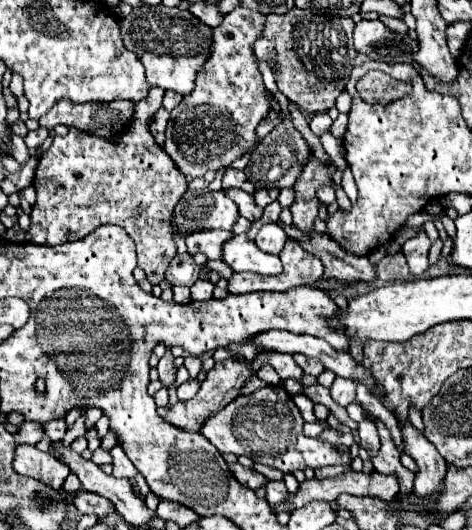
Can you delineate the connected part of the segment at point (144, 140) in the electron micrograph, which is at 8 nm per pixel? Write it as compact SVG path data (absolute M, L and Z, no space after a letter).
M150 88L148 96L134 104L134 116L128 128L118 138L90 136L86 132L78 132L76 128L70 128L68 136L64 138L54 136L52 146L40 156L40 164L32 182L38 198L30 214L32 224L26 230L26 242L40 246L56 246L80 240L92 230L96 230L96 226L118 224L130 234L136 244L138 268L146 272L148 280L154 286L164 280L166 268L176 254L176 244L172 236L172 212L182 194L186 192L188 184L186 178L176 170L172 158L164 152L164 148L154 140L150 132L150 116L162 106L162 96L162 88Z

